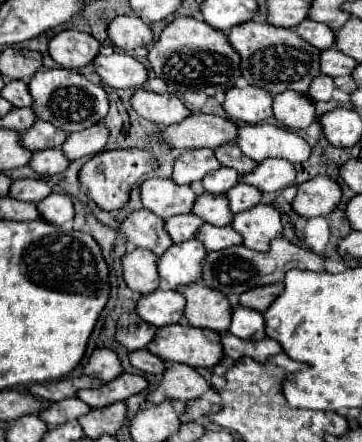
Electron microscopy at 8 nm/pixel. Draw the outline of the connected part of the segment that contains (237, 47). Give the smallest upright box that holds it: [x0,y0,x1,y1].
[227,22,319,94]

